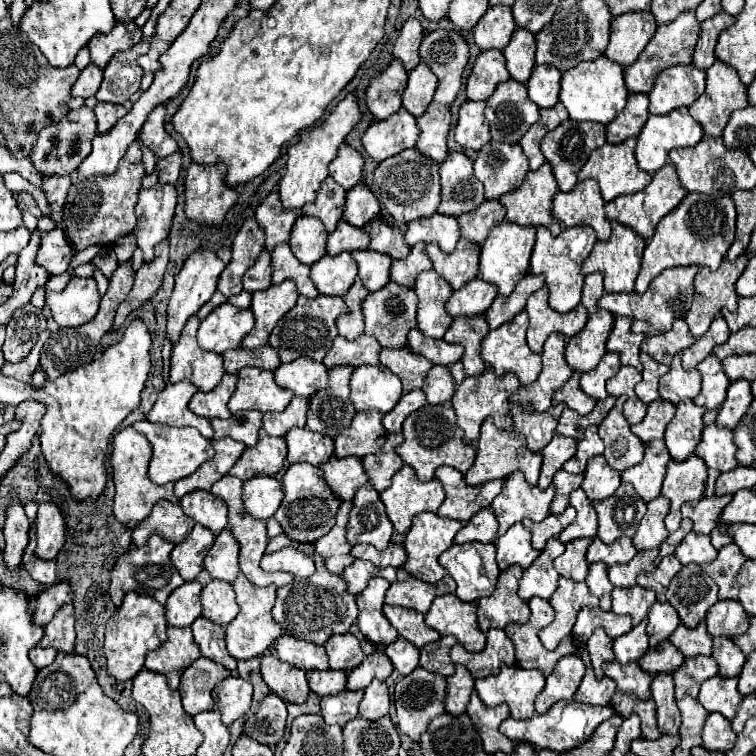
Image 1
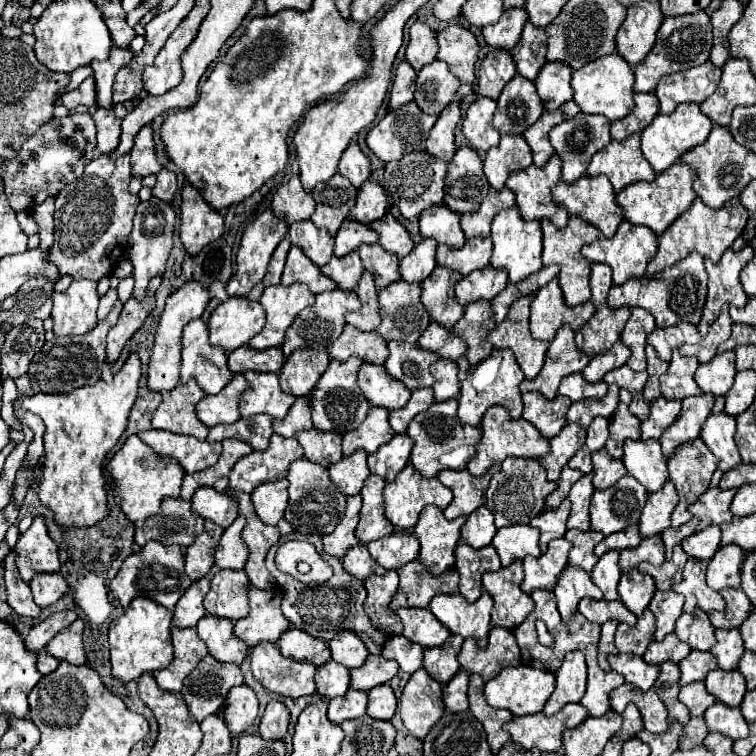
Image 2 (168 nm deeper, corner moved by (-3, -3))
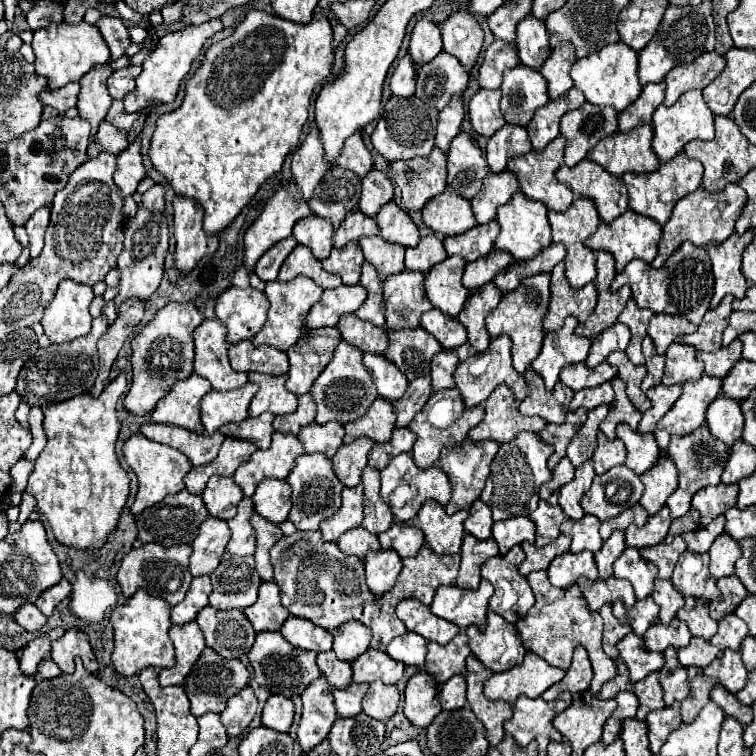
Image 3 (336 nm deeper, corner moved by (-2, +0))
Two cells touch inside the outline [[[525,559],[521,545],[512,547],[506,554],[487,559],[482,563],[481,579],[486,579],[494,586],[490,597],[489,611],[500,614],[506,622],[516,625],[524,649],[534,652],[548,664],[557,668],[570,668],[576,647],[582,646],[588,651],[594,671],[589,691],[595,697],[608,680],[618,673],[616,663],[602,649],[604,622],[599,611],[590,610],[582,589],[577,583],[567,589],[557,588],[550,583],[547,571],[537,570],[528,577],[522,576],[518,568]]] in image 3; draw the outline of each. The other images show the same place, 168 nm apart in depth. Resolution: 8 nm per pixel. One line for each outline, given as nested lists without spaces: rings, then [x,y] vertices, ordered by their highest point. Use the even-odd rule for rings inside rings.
[[[521,545],[512,547],[506,554],[487,559],[482,563],[481,579],[486,579],[494,586],[495,590],[493,596],[490,597],[489,611],[500,614],[506,622],[515,624],[522,616],[526,615],[528,610],[535,604],[534,594],[530,584],[528,584],[526,577],[520,574],[518,568],[525,559],[525,552]]]
[[[545,570],[531,572],[526,580],[532,588],[535,604],[515,623],[524,649],[544,658],[548,664],[566,670],[571,666],[575,648],[586,648],[594,671],[589,691],[597,697],[598,691],[602,688],[601,684],[605,684],[618,673],[615,661],[602,649],[604,622],[599,611],[590,610],[577,583],[567,589],[557,588],[550,583]]]

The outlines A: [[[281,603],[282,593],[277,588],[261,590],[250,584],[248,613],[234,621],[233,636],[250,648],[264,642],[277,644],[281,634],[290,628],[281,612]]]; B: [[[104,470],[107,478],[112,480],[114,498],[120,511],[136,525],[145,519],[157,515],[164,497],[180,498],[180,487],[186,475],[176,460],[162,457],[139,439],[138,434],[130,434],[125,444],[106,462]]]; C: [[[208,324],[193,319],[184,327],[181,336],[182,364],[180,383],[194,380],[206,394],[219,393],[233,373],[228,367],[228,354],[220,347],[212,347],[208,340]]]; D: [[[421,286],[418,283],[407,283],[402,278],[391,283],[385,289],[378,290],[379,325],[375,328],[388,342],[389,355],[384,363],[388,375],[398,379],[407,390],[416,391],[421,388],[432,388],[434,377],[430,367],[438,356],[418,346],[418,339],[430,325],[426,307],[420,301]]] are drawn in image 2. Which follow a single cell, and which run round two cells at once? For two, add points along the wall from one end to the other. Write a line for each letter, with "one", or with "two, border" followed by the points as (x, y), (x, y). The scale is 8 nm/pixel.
A: one
B: one
C: one
D: two, border (388, 342), (390, 340), (399, 340), (417, 344)

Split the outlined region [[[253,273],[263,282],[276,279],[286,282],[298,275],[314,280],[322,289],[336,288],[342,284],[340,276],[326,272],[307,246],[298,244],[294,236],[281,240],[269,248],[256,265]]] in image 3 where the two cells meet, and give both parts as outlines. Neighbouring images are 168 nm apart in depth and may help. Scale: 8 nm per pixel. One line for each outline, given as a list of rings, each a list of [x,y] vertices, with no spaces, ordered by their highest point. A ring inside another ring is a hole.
[[[294,236],[274,244],[272,248],[269,248],[269,250],[260,256],[260,259],[254,265],[253,273],[263,282],[276,280],[282,263],[297,245],[298,242]]]
[[[298,244],[286,257],[280,267],[277,279],[286,282],[298,275],[314,280],[322,289],[336,288],[342,284],[340,276],[326,272],[321,260],[315,258],[310,248],[302,246],[302,244]]]

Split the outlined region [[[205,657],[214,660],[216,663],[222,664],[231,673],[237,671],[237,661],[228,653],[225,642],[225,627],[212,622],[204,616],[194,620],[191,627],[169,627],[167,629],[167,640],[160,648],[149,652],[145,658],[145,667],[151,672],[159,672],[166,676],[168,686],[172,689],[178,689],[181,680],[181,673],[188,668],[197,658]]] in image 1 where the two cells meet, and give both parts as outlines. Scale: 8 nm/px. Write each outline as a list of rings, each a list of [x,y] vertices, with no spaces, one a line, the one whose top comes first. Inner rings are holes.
[[[200,615],[194,620],[191,630],[198,647],[200,647],[201,657],[222,664],[231,673],[237,671],[237,661],[230,656],[226,647],[225,627]]]
[[[169,627],[165,644],[146,655],[145,667],[151,672],[163,674],[168,680],[168,686],[178,689],[181,673],[200,657],[200,647],[191,627]]]

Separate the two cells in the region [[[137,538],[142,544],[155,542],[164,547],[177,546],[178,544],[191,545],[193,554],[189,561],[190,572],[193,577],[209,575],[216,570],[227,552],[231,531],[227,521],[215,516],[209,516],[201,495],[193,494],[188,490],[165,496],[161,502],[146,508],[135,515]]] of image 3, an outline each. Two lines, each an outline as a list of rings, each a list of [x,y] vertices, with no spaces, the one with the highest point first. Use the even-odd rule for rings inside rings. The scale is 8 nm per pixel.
[[[188,490],[165,496],[161,502],[146,508],[140,514],[135,515],[137,538],[142,544],[155,542],[164,547],[177,546],[178,544],[192,545],[198,537],[201,524],[209,517],[208,509],[204,505],[201,495],[193,494]]]
[[[209,516],[201,524],[198,537],[192,542],[193,554],[189,561],[190,572],[193,577],[209,575],[216,570],[227,552],[231,531],[227,521],[215,516]]]

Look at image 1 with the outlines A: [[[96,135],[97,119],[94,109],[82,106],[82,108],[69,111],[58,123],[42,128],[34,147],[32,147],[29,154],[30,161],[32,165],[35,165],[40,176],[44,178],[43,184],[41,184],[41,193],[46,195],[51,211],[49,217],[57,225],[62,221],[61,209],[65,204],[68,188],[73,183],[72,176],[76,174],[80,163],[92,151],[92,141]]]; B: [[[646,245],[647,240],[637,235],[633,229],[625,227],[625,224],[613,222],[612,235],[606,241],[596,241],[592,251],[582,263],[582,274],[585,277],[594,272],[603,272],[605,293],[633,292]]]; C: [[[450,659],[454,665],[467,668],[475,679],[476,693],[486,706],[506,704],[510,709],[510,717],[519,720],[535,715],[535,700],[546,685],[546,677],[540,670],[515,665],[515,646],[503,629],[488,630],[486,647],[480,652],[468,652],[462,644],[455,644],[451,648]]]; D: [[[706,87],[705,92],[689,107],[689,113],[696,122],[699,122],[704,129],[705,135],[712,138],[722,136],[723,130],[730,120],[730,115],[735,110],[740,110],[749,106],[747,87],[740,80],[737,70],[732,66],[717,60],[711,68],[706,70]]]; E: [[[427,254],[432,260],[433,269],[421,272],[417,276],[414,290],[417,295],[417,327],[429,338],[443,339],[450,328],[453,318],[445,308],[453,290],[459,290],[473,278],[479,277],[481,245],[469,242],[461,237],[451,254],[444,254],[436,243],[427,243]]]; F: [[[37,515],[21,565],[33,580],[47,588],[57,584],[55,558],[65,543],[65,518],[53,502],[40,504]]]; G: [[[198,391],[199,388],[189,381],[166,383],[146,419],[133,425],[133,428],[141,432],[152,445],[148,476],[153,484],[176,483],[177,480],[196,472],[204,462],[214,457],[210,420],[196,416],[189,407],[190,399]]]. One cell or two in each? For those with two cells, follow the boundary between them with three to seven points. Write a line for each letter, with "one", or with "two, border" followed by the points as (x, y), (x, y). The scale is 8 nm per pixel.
A: two, border (71, 177), (67, 175), (49, 175), (44, 178)
B: one
C: two, border (514, 665), (504, 664), (495, 673), (475, 679)
D: one
E: two, border (432, 269), (439, 273), (453, 289)
F: two, border (34, 524), (35, 545), (33, 552), (41, 559), (54, 559)
G: two, border (145, 419), (174, 426), (192, 426), (206, 438), (210, 439)

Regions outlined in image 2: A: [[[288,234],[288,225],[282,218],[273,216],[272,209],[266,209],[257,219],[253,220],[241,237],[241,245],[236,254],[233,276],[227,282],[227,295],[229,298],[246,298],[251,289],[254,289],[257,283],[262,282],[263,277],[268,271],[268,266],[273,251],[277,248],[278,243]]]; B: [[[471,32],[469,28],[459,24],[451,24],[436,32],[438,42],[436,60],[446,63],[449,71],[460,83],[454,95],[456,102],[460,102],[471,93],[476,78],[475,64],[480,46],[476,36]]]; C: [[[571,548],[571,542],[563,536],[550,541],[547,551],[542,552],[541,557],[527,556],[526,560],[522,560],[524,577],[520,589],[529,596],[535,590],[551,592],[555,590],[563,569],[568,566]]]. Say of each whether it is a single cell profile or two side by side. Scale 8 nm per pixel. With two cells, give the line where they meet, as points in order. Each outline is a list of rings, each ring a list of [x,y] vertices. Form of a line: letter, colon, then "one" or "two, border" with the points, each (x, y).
A: one
B: one
C: one

